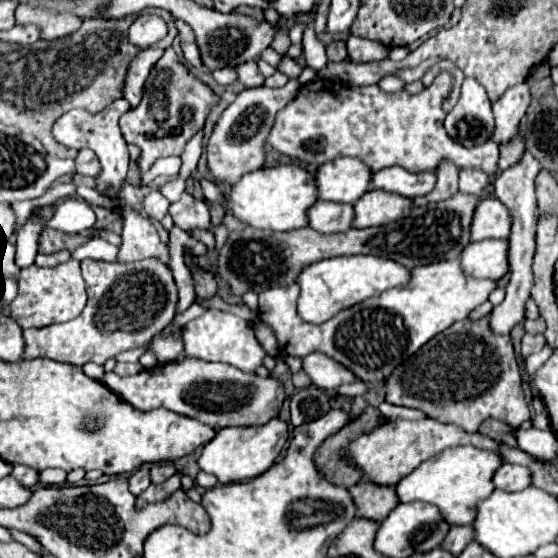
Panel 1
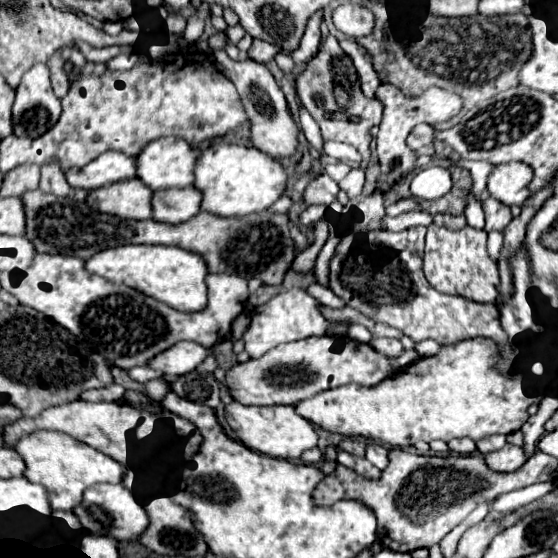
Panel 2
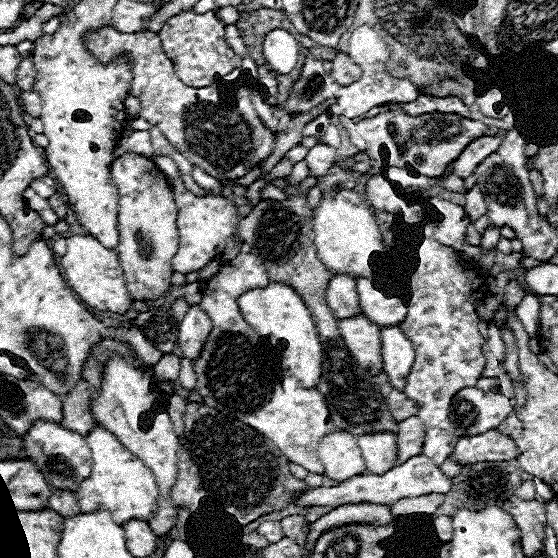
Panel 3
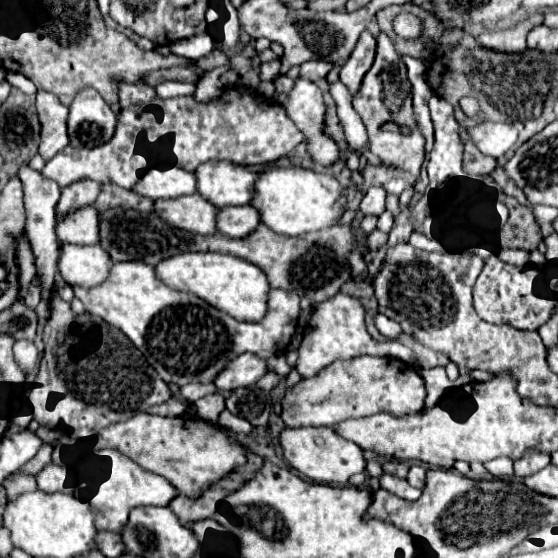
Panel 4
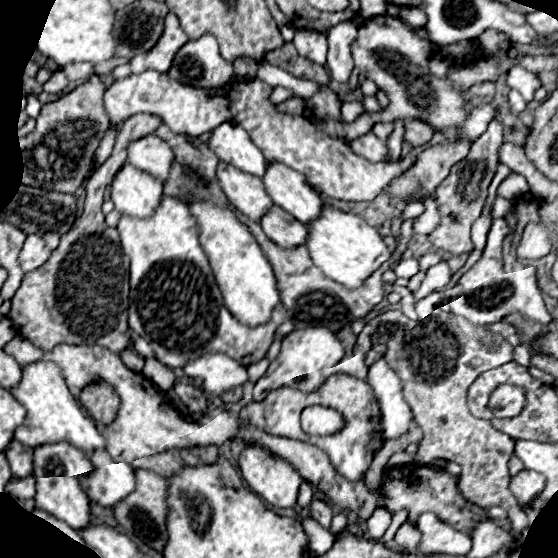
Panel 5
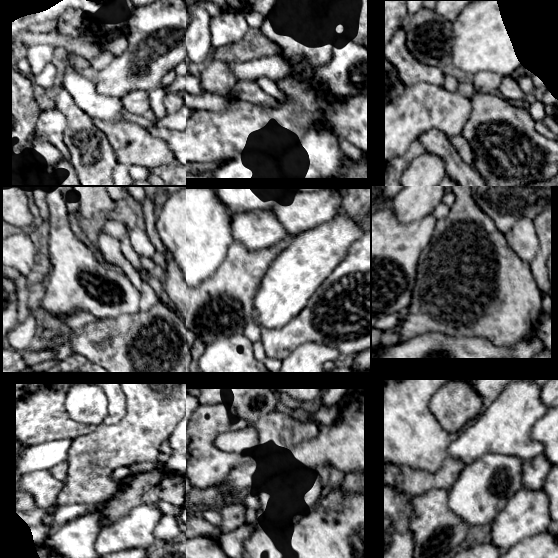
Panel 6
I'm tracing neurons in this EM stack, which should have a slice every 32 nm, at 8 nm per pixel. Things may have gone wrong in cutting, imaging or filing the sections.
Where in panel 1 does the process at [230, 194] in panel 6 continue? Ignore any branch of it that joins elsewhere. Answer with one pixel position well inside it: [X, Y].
[341, 180]

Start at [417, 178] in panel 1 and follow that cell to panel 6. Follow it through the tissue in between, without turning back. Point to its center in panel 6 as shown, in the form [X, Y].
[321, 154]

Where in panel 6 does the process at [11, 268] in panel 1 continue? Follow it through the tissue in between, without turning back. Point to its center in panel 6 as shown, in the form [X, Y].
[10, 365]

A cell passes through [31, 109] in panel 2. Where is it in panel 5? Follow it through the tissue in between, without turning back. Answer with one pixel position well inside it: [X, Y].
[199, 65]

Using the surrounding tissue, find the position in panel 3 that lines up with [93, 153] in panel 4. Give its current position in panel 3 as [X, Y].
[443, 415]

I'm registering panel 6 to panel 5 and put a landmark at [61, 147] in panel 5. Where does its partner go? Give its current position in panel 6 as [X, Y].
[512, 146]

